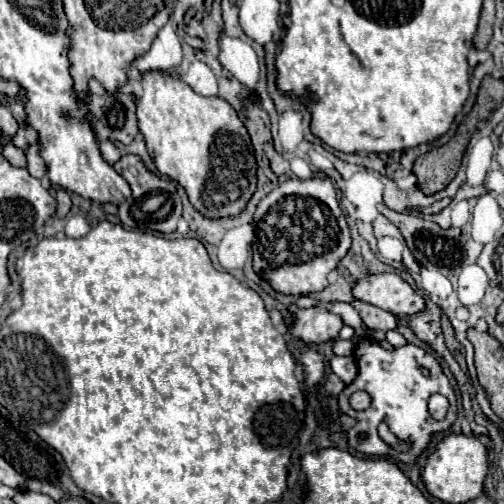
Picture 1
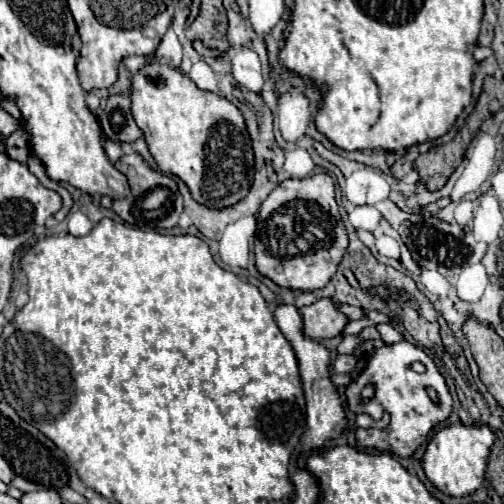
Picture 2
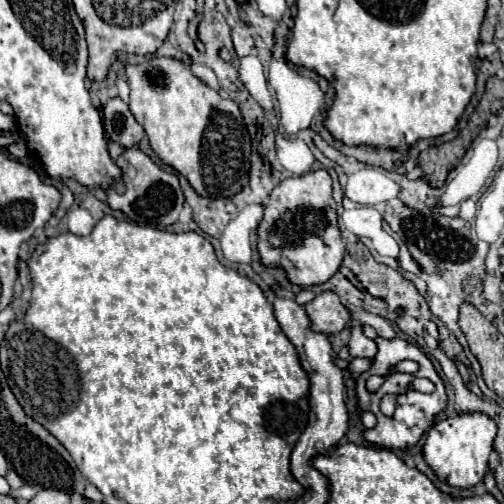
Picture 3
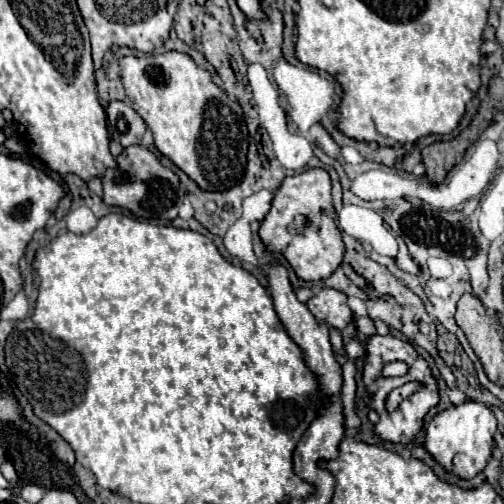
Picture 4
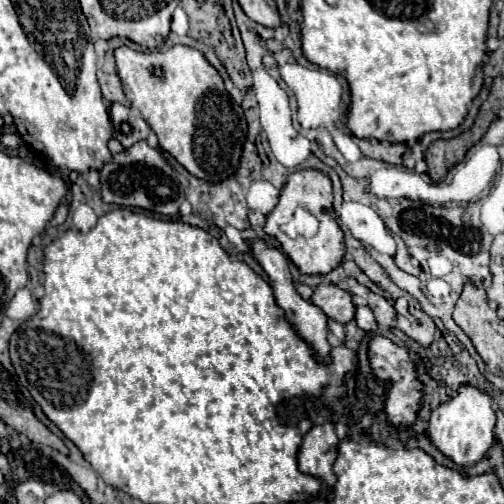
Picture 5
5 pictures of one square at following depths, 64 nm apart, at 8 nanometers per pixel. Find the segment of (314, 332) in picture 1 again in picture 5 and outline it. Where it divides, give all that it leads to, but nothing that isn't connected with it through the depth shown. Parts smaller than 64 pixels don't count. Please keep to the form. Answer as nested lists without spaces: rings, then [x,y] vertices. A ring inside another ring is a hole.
[[[334,284],[316,286],[310,302],[314,306],[318,306],[328,318],[332,318],[340,324],[348,324],[356,314],[354,304],[350,302],[350,294],[344,288],[334,286]]]

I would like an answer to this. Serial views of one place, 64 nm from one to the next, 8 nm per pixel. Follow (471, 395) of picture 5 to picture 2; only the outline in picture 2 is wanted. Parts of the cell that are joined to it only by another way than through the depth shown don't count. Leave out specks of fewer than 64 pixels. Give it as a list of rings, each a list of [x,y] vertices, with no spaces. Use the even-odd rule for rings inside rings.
[[[446,426],[440,428],[438,434],[428,442],[422,468],[426,472],[426,478],[432,482],[434,488],[440,492],[452,496],[452,498],[462,498],[468,494],[474,494],[476,490],[482,488],[484,484],[484,472],[488,464],[488,454],[490,446],[494,444],[494,432],[490,426]]]

